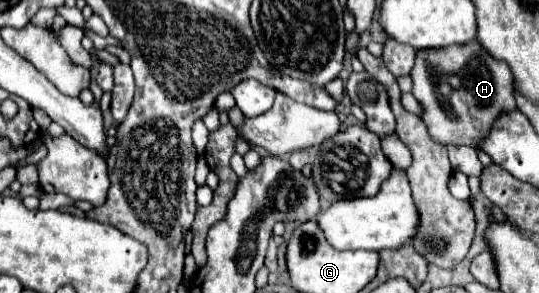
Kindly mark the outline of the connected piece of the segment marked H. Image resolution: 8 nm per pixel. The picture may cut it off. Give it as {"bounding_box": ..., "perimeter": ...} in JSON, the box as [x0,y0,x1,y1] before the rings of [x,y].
{"bounding_box":[413,42,515,146],"perimeter":[[[479,42],[467,46],[447,46],[447,50],[419,50],[415,58],[413,96],[423,106],[423,122],[429,134],[443,144],[475,146],[475,136],[491,126],[491,118],[499,110],[513,110],[515,96],[511,86],[511,70],[503,62],[495,62]]]}

